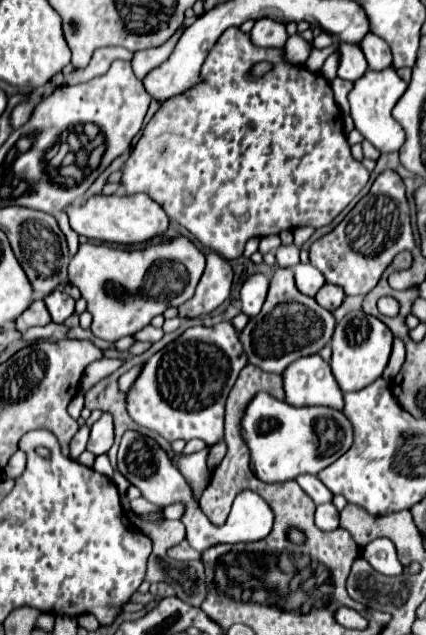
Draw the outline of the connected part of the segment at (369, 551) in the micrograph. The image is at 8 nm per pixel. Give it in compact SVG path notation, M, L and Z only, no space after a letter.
M377 538L377 540L369 542L363 548L363 554L361 556L367 558L367 562L377 572L383 572L383 574L389 574L389 576L395 576L395 574L401 574L403 572L403 566L397 560L395 546L393 546L393 542L389 538Z

